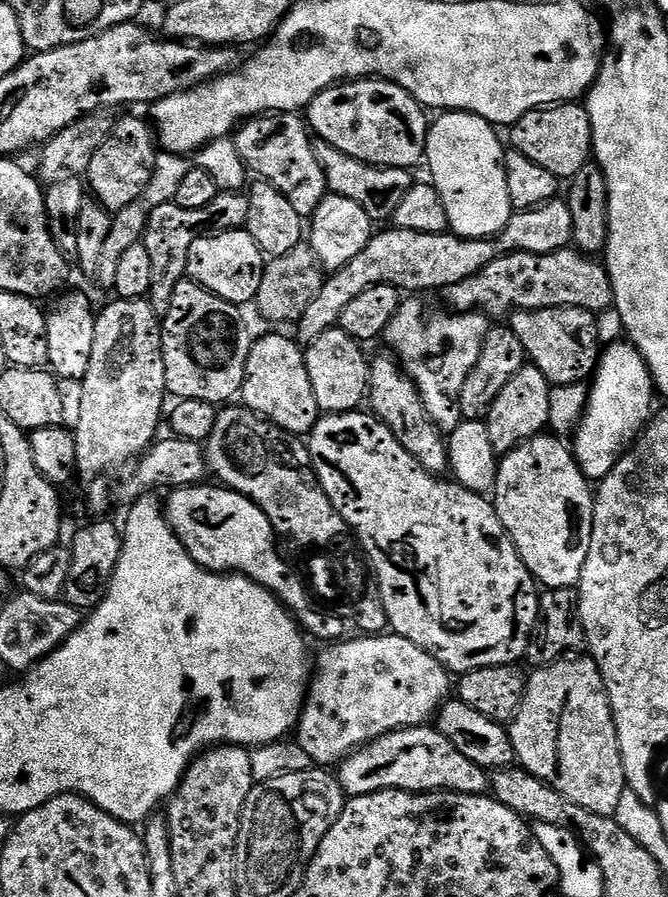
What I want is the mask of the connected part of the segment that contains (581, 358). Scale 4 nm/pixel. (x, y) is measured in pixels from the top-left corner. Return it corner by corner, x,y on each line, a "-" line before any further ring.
543,308
533,312
517,310
511,313
510,327
514,334
518,334
531,367
542,370
549,384
584,384
595,373
602,351
596,318
597,313
587,312
585,308

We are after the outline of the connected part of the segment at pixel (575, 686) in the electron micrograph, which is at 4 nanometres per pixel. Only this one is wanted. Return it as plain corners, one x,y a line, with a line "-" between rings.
561,658
552,664
546,664
537,668
528,676
528,685
522,698
522,706
516,711
516,716
507,725
508,737
514,746
514,754
524,754
526,740
530,738
532,720
536,718
538,710
540,714
548,708
560,710
558,722
556,722
556,762
554,768
560,764
560,782
558,782
558,794
570,798
578,806
590,810
599,816
615,817
618,810
618,801
626,791
624,779
624,767
622,766
622,754
618,742
618,730
612,717
612,707
608,701
608,691
604,685
602,674
598,670
595,660
572,660
576,658

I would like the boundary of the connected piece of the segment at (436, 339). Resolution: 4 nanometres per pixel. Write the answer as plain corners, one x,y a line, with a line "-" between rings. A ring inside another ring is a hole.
401,299
394,318
390,318
386,326
382,340
393,348
391,351
395,359
416,384
428,417
436,423
441,433
450,434
462,422
462,382
466,382
466,374
470,374
470,370
474,370
474,362
478,362
490,320
480,310
428,317
420,300
423,299

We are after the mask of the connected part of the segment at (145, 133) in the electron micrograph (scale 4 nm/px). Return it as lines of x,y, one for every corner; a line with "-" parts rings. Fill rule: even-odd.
124,116
112,125
112,132
98,146
86,173
86,184
91,195
110,213
125,210
137,203
150,186
152,171
158,155
158,141
153,125
140,116

